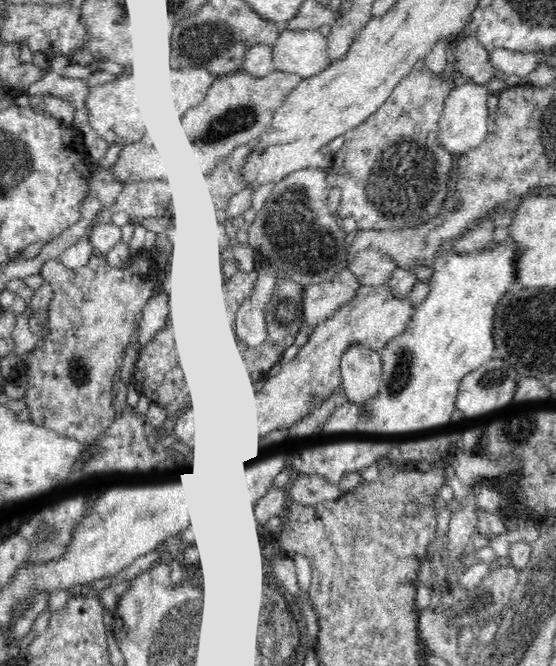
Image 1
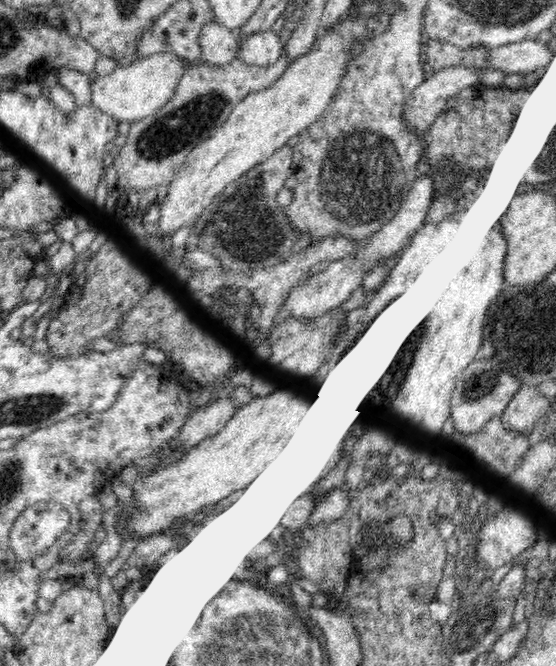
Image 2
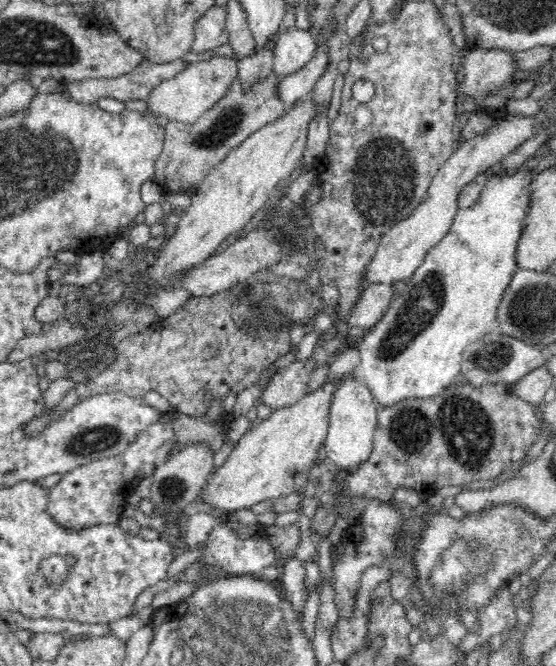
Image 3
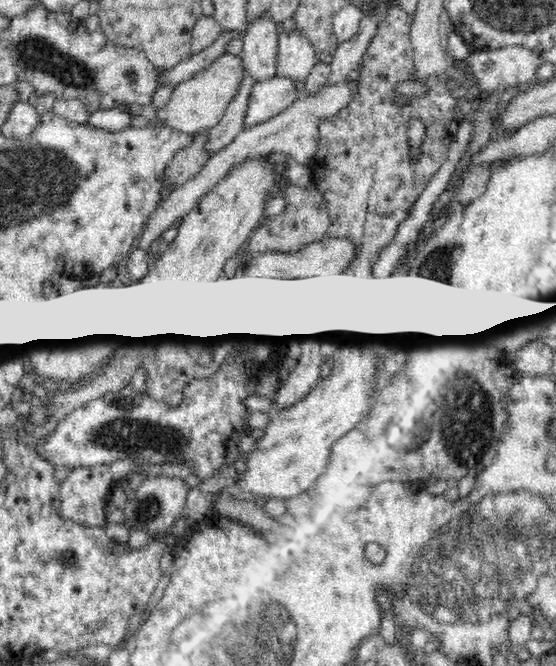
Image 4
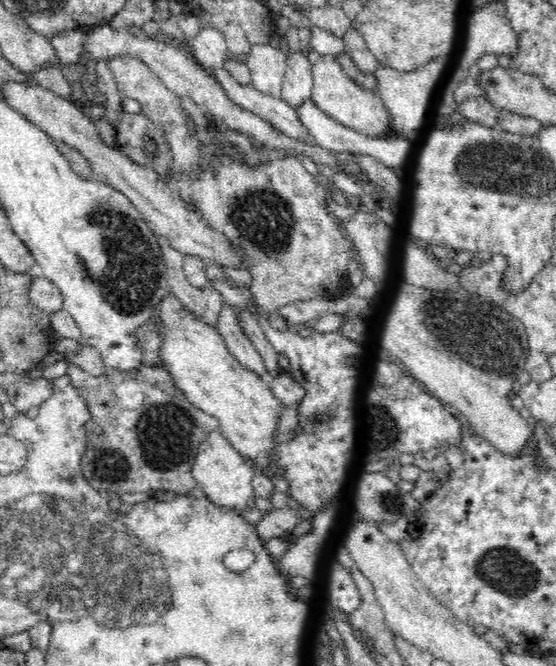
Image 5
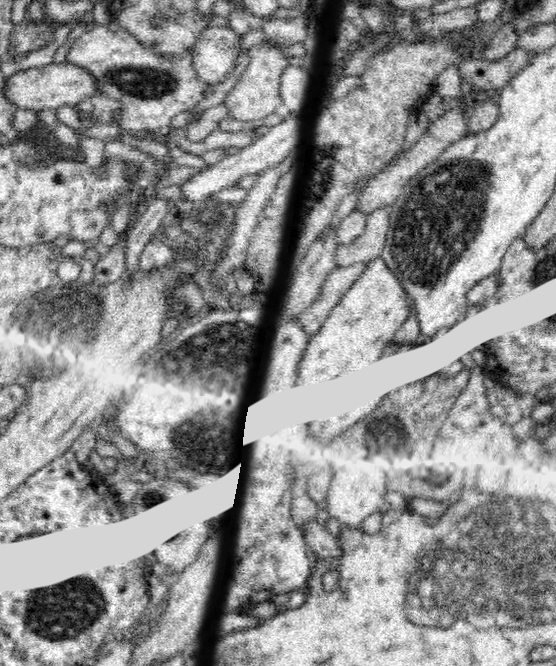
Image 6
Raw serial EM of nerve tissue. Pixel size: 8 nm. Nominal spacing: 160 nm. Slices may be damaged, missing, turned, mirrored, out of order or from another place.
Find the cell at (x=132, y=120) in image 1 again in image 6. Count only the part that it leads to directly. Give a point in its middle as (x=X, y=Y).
(x=256, y=97)

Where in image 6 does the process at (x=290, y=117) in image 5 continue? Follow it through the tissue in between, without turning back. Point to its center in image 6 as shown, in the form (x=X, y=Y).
(x=274, y=146)

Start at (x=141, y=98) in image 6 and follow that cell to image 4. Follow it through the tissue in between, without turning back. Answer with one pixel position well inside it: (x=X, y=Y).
(x=57, y=57)

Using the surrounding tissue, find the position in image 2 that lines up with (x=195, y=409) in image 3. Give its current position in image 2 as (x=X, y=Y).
(x=196, y=379)

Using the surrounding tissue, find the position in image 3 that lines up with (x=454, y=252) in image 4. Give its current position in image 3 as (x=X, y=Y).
(x=458, y=235)

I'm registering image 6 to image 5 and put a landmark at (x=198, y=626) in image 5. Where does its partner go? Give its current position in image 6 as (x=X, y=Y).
(x=369, y=638)

